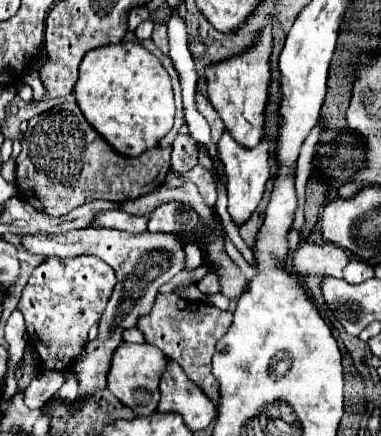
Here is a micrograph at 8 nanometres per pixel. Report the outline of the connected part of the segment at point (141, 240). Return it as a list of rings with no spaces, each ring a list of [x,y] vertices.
[[[85,227],[63,235],[47,235],[47,233],[25,235],[23,247],[31,253],[39,253],[45,257],[61,257],[61,259],[77,257],[77,255],[95,255],[115,269],[117,287],[113,289],[107,309],[99,321],[99,337],[85,345],[75,365],[75,373],[79,375],[81,381],[79,397],[87,397],[89,393],[95,393],[105,387],[105,377],[111,363],[111,351],[115,351],[115,347],[119,347],[119,343],[123,341],[121,339],[123,329],[135,327],[135,319],[139,319],[139,315],[147,313],[153,307],[159,287],[185,267],[185,245],[181,237],[173,233],[145,231],[133,235],[117,229]]]

